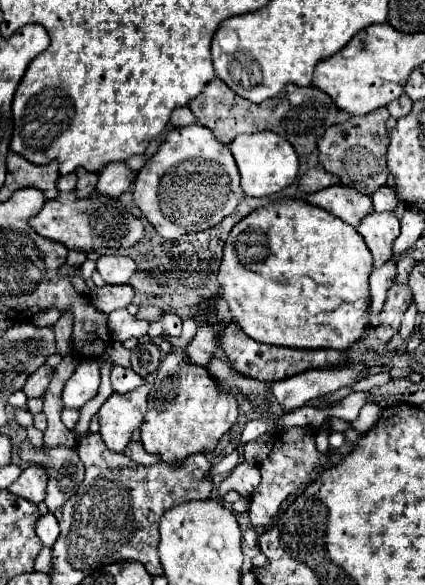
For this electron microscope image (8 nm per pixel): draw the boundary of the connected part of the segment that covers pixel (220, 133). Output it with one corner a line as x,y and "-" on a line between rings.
218,77
214,81
210,81
208,87
188,103
188,107
198,117
198,121
202,125
206,125
208,129
212,129
216,139
226,145
240,133
256,133
256,131
270,129
270,131
276,131
278,135
286,137
294,145
294,149
300,157
306,157
316,149
318,139
324,135
324,131
330,125
336,125
338,115
340,115
340,109
334,105
330,95
326,95
324,91
320,91
312,85
310,87
288,85
280,97
272,97
272,99
266,99
260,105
256,105
256,103
250,103
248,99
238,97

